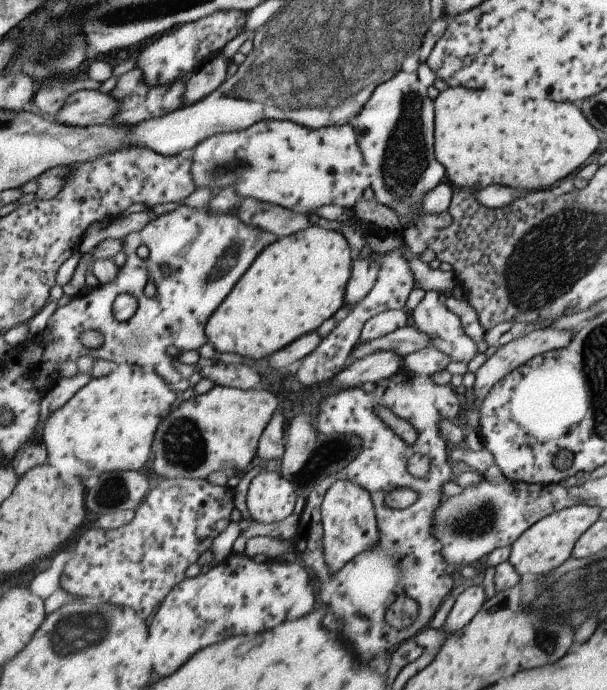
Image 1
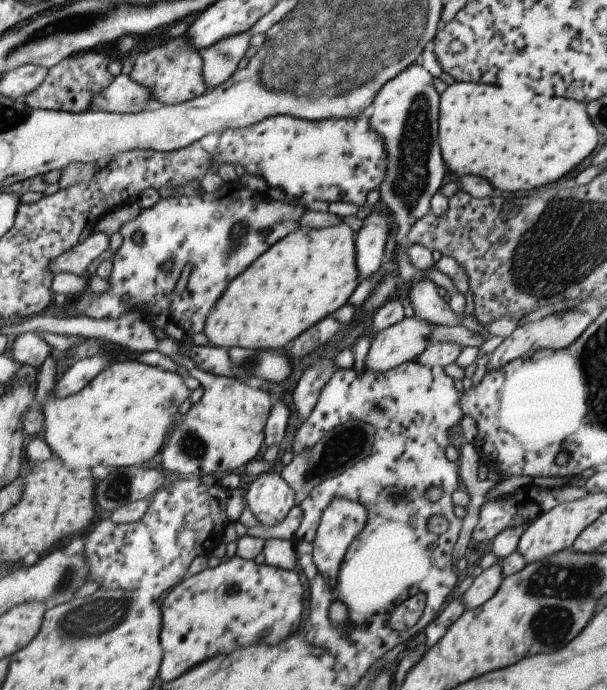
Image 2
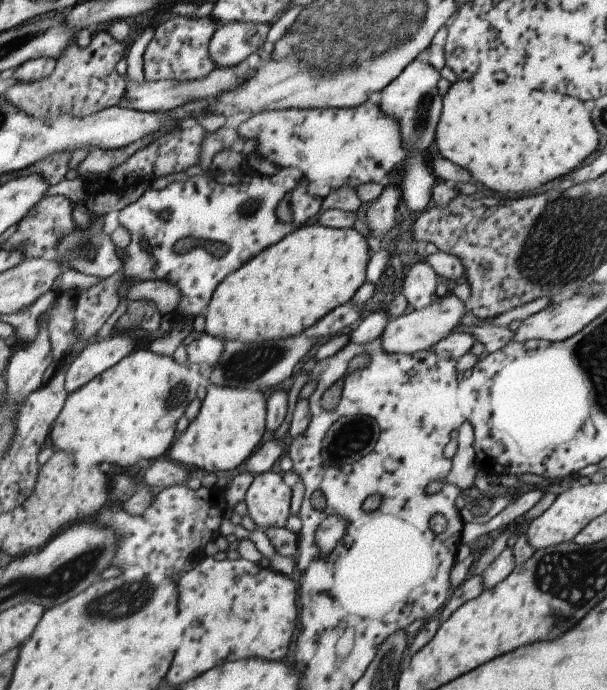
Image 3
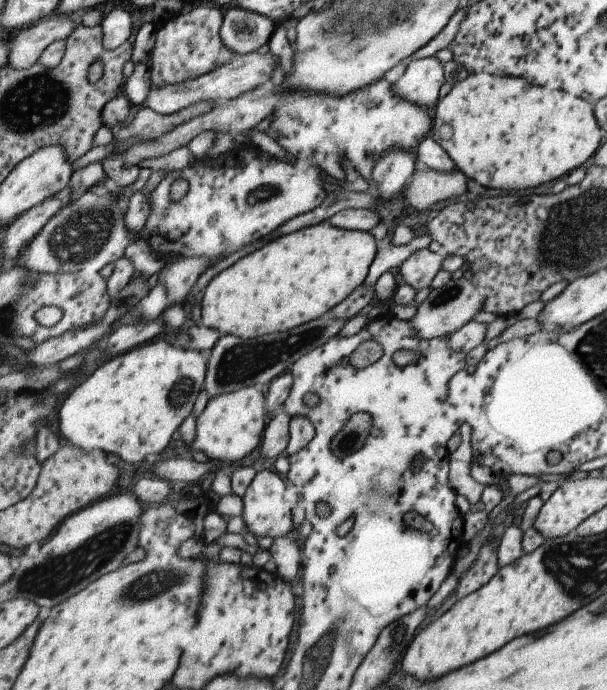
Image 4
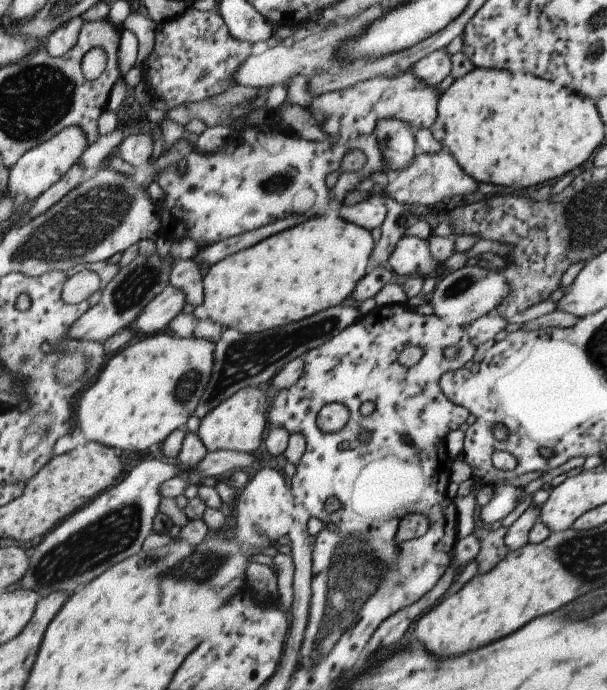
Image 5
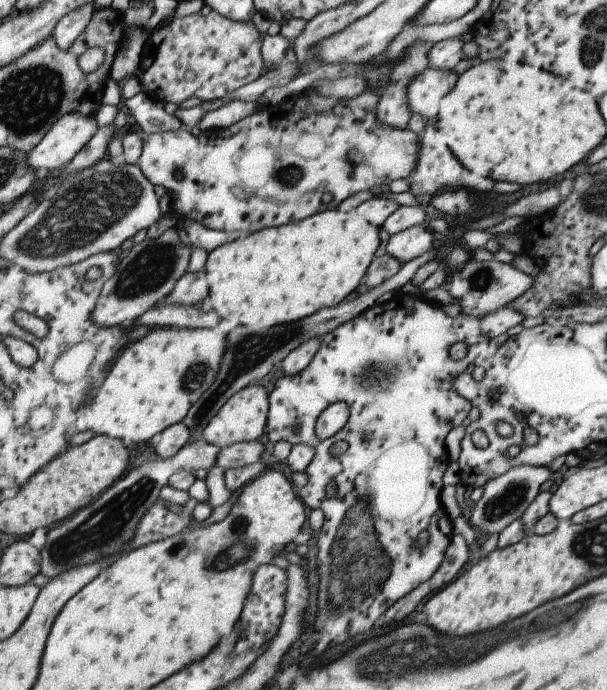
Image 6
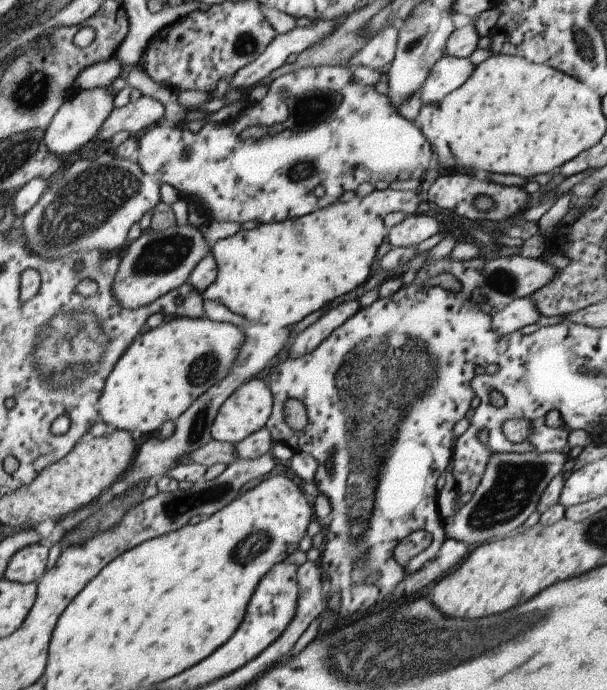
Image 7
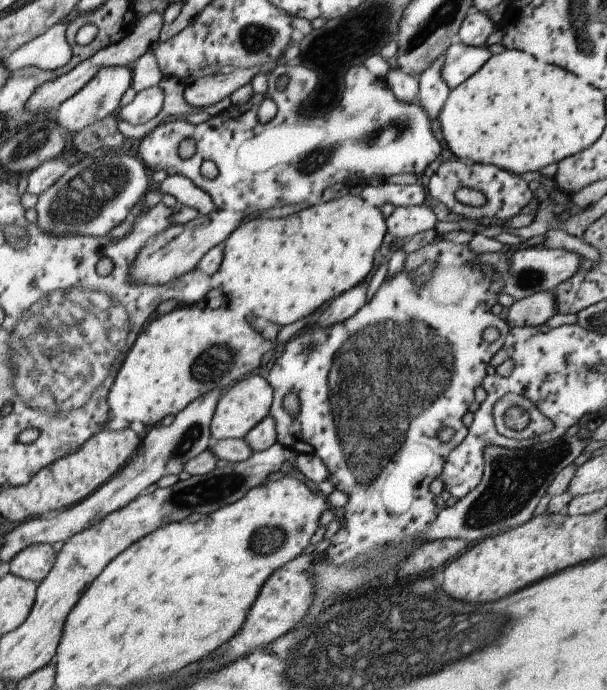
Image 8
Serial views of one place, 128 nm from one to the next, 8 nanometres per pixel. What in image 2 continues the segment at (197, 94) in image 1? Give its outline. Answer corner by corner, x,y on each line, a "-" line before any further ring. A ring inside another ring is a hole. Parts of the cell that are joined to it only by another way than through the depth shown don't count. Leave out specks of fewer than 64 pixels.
241,32
229,38
223,38
221,42
213,44
211,48
201,50
204,58
203,72
206,74
209,89
217,88
220,84
227,82
239,68
241,58
249,46
252,34

